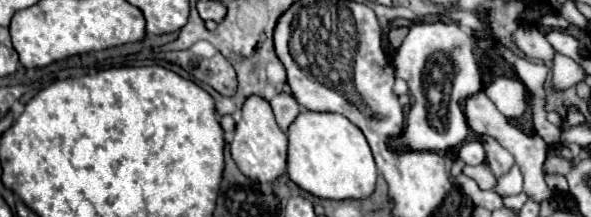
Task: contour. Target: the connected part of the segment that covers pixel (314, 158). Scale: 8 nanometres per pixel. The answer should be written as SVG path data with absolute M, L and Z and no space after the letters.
M301 112L289 128L289 178L305 192L327 200L363 200L375 192L377 166L363 132L345 116Z

